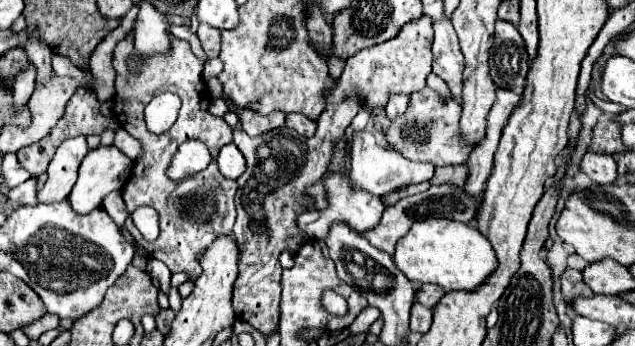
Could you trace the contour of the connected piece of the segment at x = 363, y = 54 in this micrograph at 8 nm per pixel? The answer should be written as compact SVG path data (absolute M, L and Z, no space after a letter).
M422 16L418 20L408 22L400 30L400 34L390 42L356 52L346 60L346 68L336 88L326 96L326 102L338 104L346 96L358 94L364 100L366 108L372 108L372 106L386 106L388 94L394 92L412 94L416 90L422 90L426 86L426 76L432 70L432 40L434 40L432 18Z

